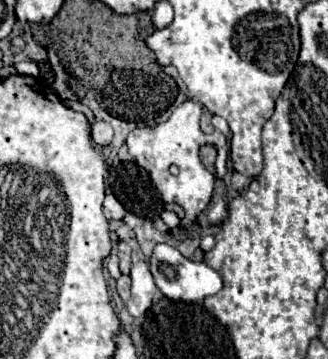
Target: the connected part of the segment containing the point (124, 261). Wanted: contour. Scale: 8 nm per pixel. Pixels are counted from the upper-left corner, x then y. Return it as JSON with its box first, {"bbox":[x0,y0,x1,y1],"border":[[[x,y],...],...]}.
{"bbox":[118,243,130,275],"border":[[[118,243],[118,257],[120,257],[120,271],[124,273],[124,275],[128,275],[128,271],[130,271],[130,247],[126,245],[126,243]]]}

